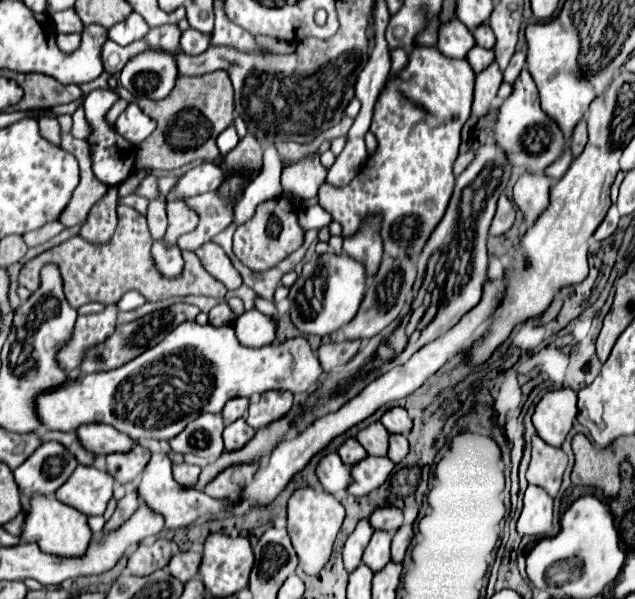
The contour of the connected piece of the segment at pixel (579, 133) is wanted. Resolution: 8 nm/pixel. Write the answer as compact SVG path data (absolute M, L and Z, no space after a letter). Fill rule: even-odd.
M582 118L582 120L576 124L576 128L574 128L572 136L570 136L570 148L572 148L572 156L574 156L574 158L582 152L586 140L588 140L588 134L586 134L586 120Z

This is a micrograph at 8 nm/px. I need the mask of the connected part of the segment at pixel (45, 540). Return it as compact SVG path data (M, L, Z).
M32 496L22 506L26 518L22 526L22 540L24 542L36 542L44 552L56 554L56 556L82 556L86 552L86 544L92 538L92 532L88 528L86 516L78 512L76 508L68 508L64 502L56 500L54 496Z

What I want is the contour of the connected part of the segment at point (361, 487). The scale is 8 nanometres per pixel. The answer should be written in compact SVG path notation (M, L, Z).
M366 456L350 468L350 484L346 488L352 496L366 496L392 472L394 462L388 456Z

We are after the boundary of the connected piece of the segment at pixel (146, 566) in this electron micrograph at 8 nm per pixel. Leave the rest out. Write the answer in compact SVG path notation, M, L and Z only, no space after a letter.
M156 538L142 542L128 558L126 570L132 576L148 576L168 564L168 560L178 554L178 546L168 538Z

